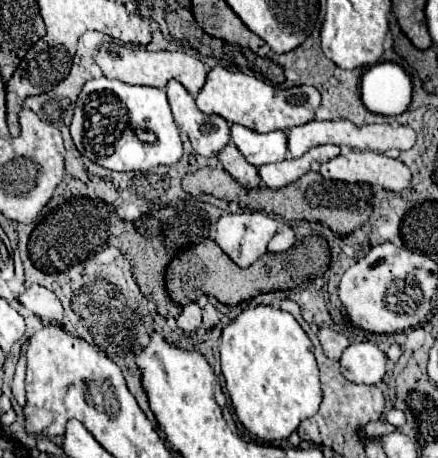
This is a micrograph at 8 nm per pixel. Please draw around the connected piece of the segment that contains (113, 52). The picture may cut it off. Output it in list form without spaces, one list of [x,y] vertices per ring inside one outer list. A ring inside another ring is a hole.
[[[103,43],[99,47],[99,53],[95,57],[97,65],[101,67],[103,75],[107,79],[119,79],[123,83],[129,85],[149,85],[149,87],[159,87],[165,89],[169,79],[179,81],[193,97],[201,91],[205,77],[207,77],[207,69],[205,65],[197,59],[191,57],[187,53],[179,53],[179,51],[147,51],[147,49],[131,49],[127,45],[121,43]]]

